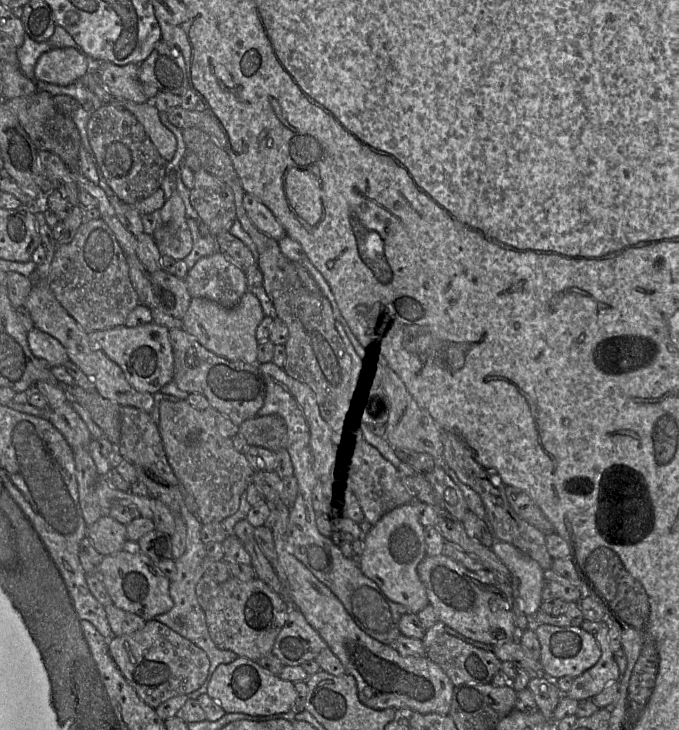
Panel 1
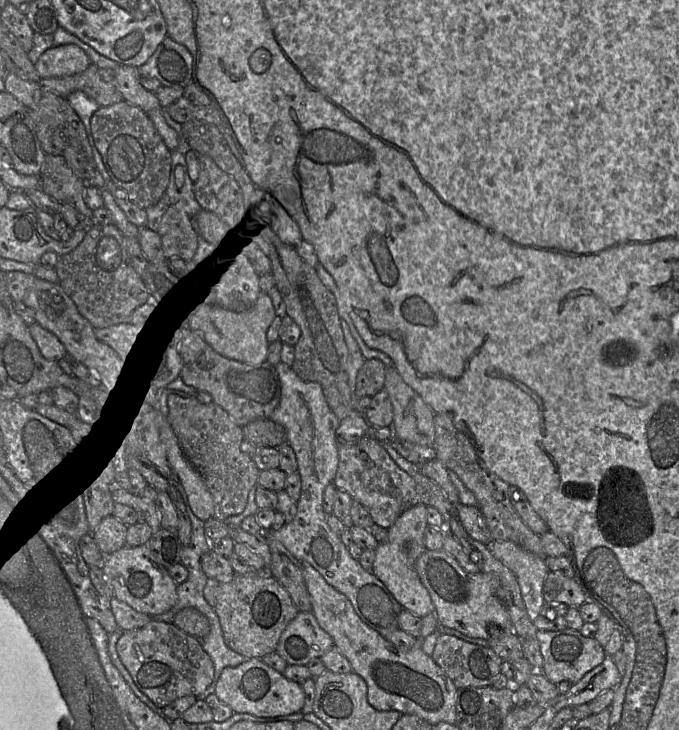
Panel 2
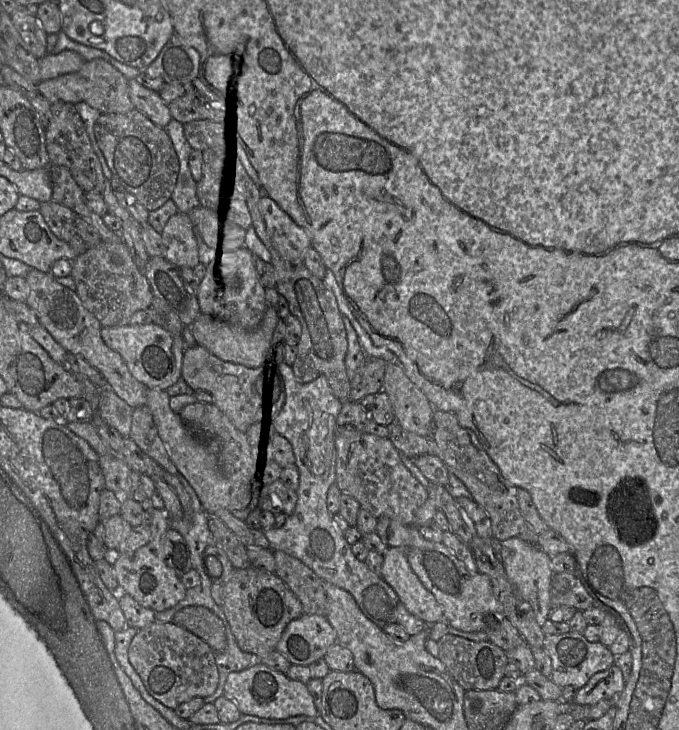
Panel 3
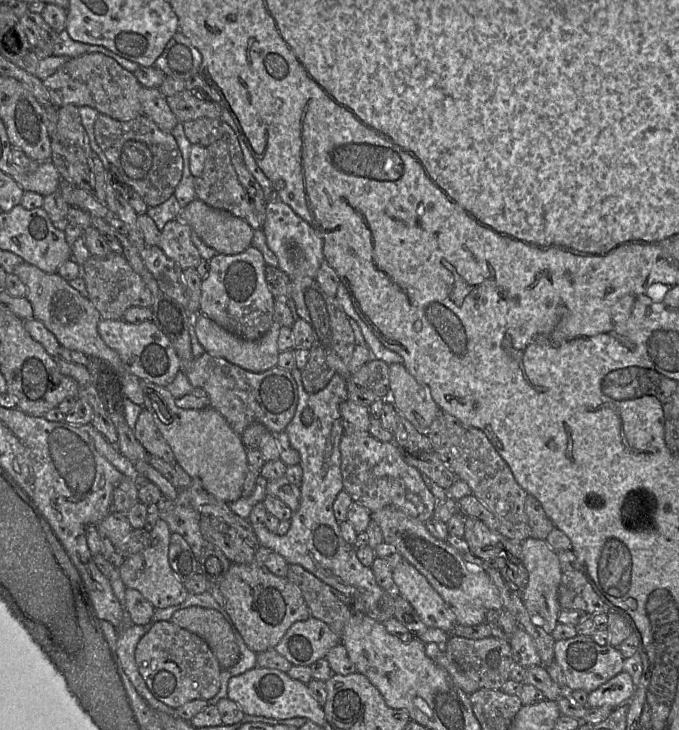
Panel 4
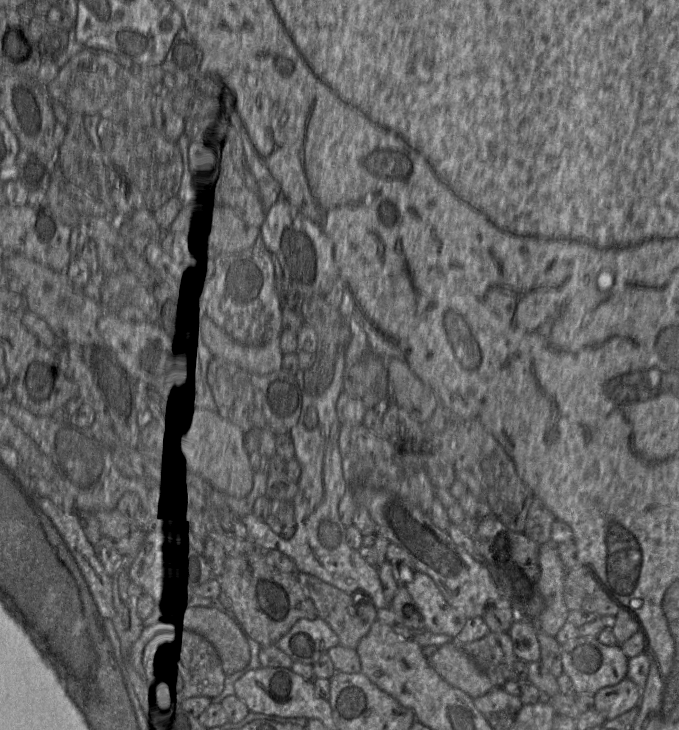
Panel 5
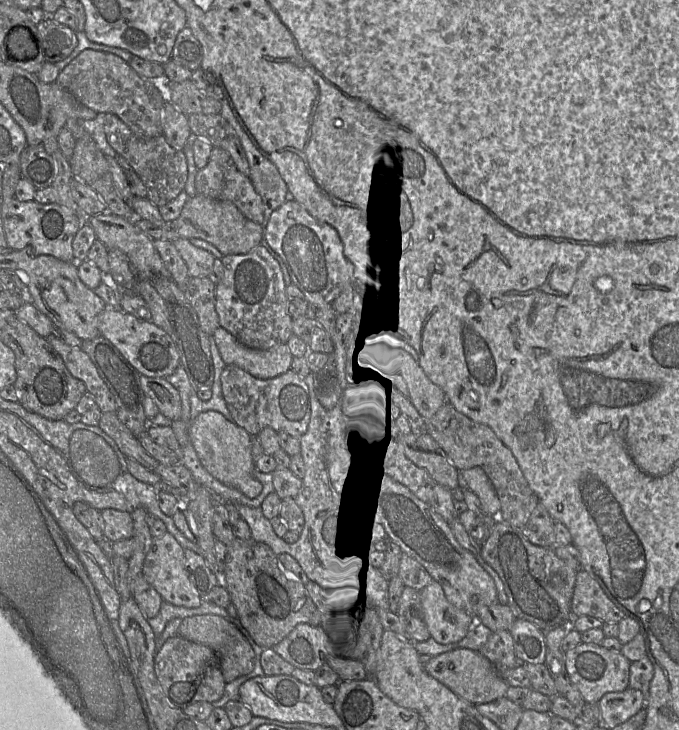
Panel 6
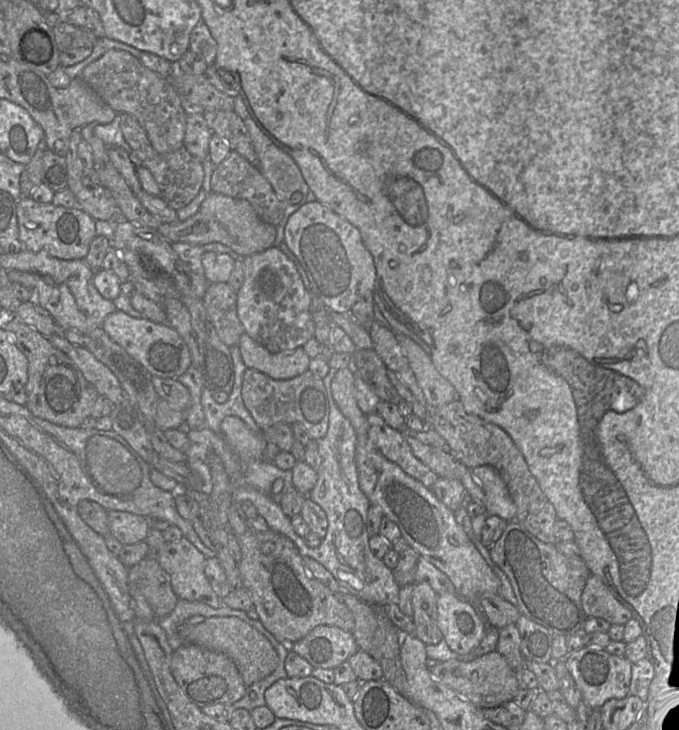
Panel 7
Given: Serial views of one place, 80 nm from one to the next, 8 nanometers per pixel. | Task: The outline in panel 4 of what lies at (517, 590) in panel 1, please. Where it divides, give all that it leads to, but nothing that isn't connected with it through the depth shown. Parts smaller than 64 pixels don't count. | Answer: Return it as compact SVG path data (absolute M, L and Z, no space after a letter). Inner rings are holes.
M528 537L521 541L522 562L528 572L528 583L519 591L519 598L527 607L538 624L549 634L557 626L559 612L561 610L558 601L558 589L562 577L558 554L545 540Z

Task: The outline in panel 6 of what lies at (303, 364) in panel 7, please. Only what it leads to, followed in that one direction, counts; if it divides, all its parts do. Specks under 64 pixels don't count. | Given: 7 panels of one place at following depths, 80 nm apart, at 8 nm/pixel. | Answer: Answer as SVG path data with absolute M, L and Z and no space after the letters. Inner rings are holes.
M219 327L212 338L224 363L237 366L259 379L271 379L291 370L294 356L286 344L267 350L249 348Z

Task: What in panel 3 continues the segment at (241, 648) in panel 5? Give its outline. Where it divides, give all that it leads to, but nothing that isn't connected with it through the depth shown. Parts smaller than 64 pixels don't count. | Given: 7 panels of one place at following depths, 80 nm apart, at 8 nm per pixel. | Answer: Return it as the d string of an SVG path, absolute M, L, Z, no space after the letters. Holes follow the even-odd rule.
M204 606L182 608L174 614L173 623L201 638L215 653L223 651L227 646L223 621Z

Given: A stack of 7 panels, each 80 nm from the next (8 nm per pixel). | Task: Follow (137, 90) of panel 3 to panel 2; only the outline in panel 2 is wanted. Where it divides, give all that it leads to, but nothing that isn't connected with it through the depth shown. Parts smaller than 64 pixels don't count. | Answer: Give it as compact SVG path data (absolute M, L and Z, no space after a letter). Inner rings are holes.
M121 65L114 70L116 86L123 101L134 105L144 112L161 108L156 94L146 90L140 83L138 68Z

